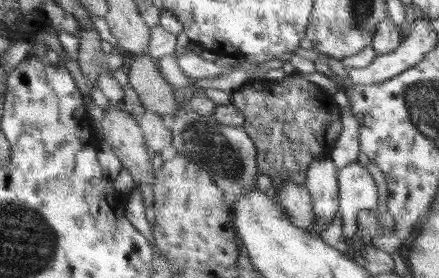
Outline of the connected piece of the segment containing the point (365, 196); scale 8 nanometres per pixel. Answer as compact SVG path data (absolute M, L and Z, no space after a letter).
M356 161L337 170L337 183L343 237L350 242L356 233L356 215L364 209L376 208L376 182L368 168Z

